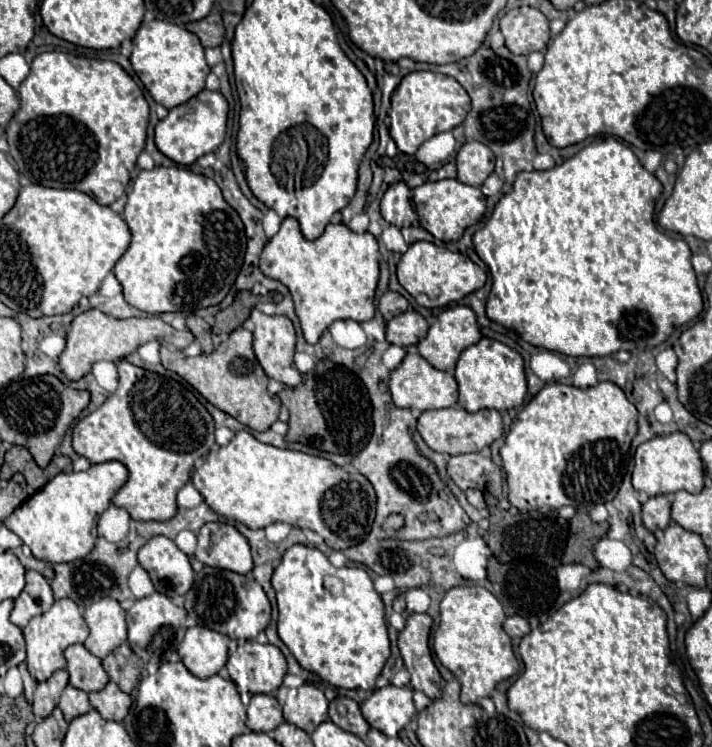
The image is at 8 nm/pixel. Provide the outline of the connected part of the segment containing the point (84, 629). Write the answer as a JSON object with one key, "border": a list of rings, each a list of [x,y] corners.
{"border":[[[64,598],[64,600],[56,600],[54,606],[40,616],[34,616],[24,628],[24,638],[26,638],[26,664],[28,664],[28,672],[34,680],[44,682],[48,680],[56,670],[66,668],[66,660],[64,660],[64,650],[72,644],[82,644],[88,638],[88,626],[80,614],[80,608]]]}

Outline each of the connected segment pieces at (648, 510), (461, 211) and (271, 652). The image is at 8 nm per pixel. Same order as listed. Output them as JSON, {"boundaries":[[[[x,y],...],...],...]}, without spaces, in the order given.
{"boundaries":[[[[652,496],[646,504],[642,504],[642,522],[644,526],[654,530],[664,530],[670,524],[670,502],[666,496]]],[[[438,180],[438,182],[424,182],[422,186],[414,188],[414,206],[422,228],[426,228],[436,240],[442,242],[456,242],[464,234],[464,230],[476,224],[486,212],[486,196],[480,188],[462,184],[458,180]]],[[[246,640],[240,642],[236,652],[228,658],[226,668],[240,692],[272,694],[282,684],[286,660],[276,646]]]]}

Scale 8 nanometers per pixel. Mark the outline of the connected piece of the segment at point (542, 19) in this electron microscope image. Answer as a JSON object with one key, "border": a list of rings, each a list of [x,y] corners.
{"border":[[[520,6],[500,18],[500,30],[512,54],[530,54],[544,50],[550,40],[546,16],[530,6]]]}

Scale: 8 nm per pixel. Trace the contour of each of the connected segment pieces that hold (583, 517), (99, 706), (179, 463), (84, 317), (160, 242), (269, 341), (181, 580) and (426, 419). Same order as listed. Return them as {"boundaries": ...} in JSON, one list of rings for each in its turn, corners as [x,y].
{"boundaries":[[[[578,512],[570,520],[570,542],[564,550],[564,562],[578,562],[590,570],[598,568],[598,562],[592,554],[594,544],[608,532],[608,524],[596,524],[586,512]]],[[[108,682],[104,690],[90,694],[90,704],[92,704],[92,708],[98,710],[100,716],[104,716],[106,720],[122,722],[124,716],[128,714],[128,708],[130,708],[132,700],[130,700],[130,696],[124,694],[116,684]]],[[[120,360],[118,376],[120,386],[116,388],[116,392],[110,394],[98,410],[78,420],[78,424],[74,426],[72,446],[76,454],[88,458],[92,464],[118,460],[128,468],[126,484],[112,498],[114,506],[124,508],[134,520],[170,520],[178,510],[176,494],[190,480],[194,460],[202,458],[210,450],[210,446],[214,446],[214,420],[198,400],[198,392],[184,378],[170,370],[158,368],[158,372],[152,372]]],[[[88,310],[72,320],[70,330],[68,330],[68,338],[66,338],[66,348],[60,354],[58,364],[68,380],[80,380],[84,374],[90,372],[94,362],[98,362],[98,360],[116,362],[116,360],[128,356],[130,352],[134,352],[138,346],[142,346],[150,340],[158,340],[158,338],[160,338],[160,342],[172,342],[176,338],[176,348],[186,348],[194,340],[188,330],[178,332],[158,316],[118,320],[118,318],[112,318],[100,310]]],[[[156,166],[152,170],[140,170],[128,192],[122,218],[132,232],[132,242],[126,254],[116,262],[114,274],[122,284],[128,304],[148,314],[190,314],[194,310],[220,304],[226,298],[242,268],[246,234],[238,214],[224,202],[222,192],[212,178],[194,174],[192,170],[180,166]]],[[[256,308],[250,320],[254,322],[254,354],[266,376],[290,388],[298,386],[302,374],[292,362],[296,344],[292,322],[286,316],[266,316]]],[[[154,536],[138,552],[138,564],[148,572],[154,588],[168,598],[184,596],[194,582],[188,556],[166,536]]],[[[450,406],[442,410],[426,410],[418,418],[418,432],[424,438],[424,442],[440,454],[466,454],[466,452],[480,452],[482,448],[490,446],[494,440],[498,440],[504,432],[502,428],[502,416],[498,410],[480,410],[480,412],[466,412],[464,408]]]]}

